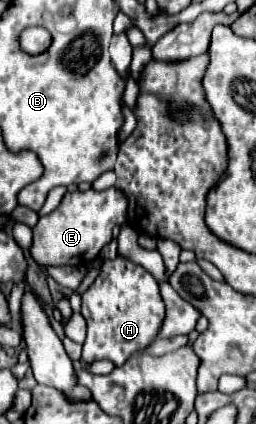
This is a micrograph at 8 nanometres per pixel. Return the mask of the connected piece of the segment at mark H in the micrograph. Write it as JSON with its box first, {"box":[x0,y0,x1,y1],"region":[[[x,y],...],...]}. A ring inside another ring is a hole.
{"box":[80,256,164,366],"region":[[[118,256],[116,260],[104,260],[98,278],[82,294],[80,312],[88,322],[82,360],[92,364],[108,358],[116,366],[122,366],[134,352],[142,352],[156,338],[164,320],[164,302],[154,276],[140,264]]]}

